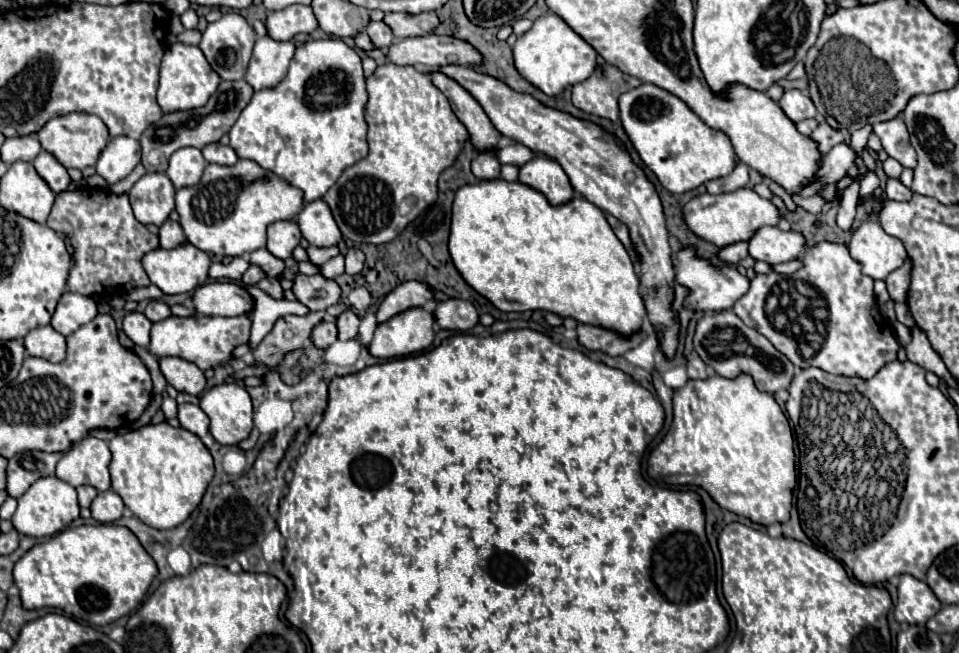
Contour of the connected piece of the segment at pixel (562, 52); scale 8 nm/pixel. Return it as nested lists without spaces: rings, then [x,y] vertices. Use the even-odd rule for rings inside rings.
[[[546,13],[538,17],[532,29],[518,37],[512,49],[516,69],[522,73],[524,79],[542,89],[546,95],[558,95],[568,85],[586,81],[594,73],[598,57],[598,53],[578,33],[574,33],[562,17],[556,17],[556,13]]]

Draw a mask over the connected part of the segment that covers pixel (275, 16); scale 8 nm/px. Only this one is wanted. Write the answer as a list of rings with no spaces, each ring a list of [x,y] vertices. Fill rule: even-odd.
[[[290,5],[280,11],[272,11],[266,19],[268,35],[278,41],[288,41],[296,33],[312,33],[318,29],[316,15],[308,5]]]

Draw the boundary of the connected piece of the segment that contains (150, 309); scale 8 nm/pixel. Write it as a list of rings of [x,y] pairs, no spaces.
[[[150,301],[144,309],[144,315],[154,323],[154,321],[162,321],[166,317],[170,317],[170,307],[162,301]]]

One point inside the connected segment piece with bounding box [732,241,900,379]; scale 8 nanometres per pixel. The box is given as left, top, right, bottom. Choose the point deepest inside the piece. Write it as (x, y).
(844, 337)

